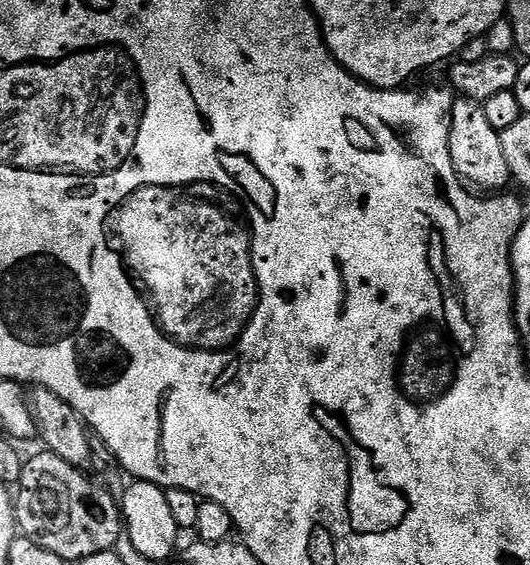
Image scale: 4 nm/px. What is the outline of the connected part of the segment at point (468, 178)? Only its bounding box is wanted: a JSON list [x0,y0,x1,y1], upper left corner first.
[447,96,512,194]

